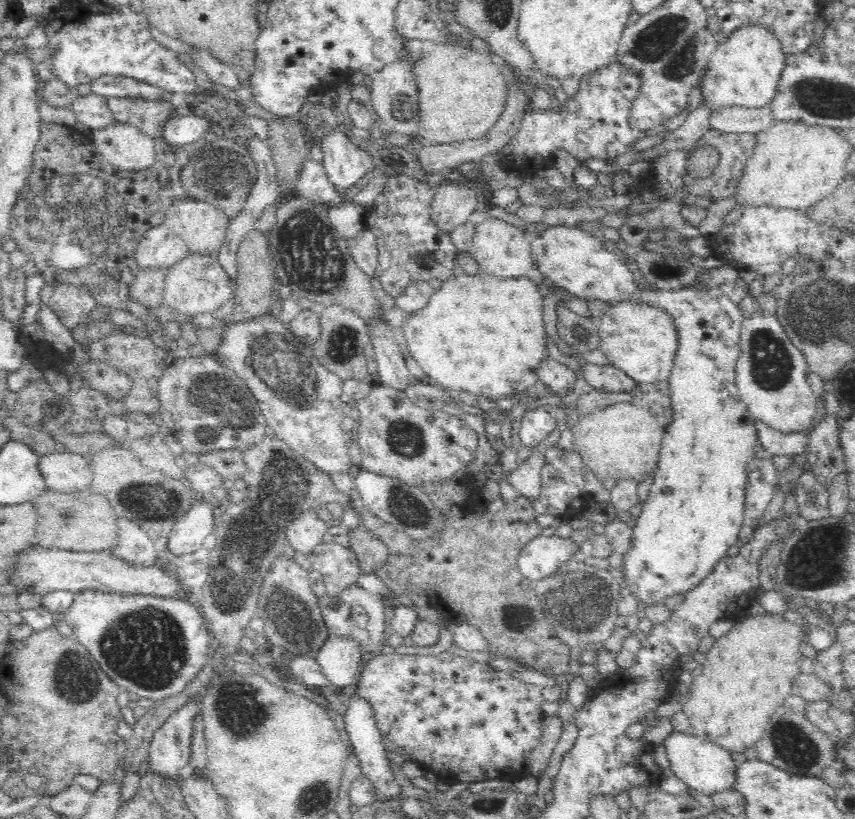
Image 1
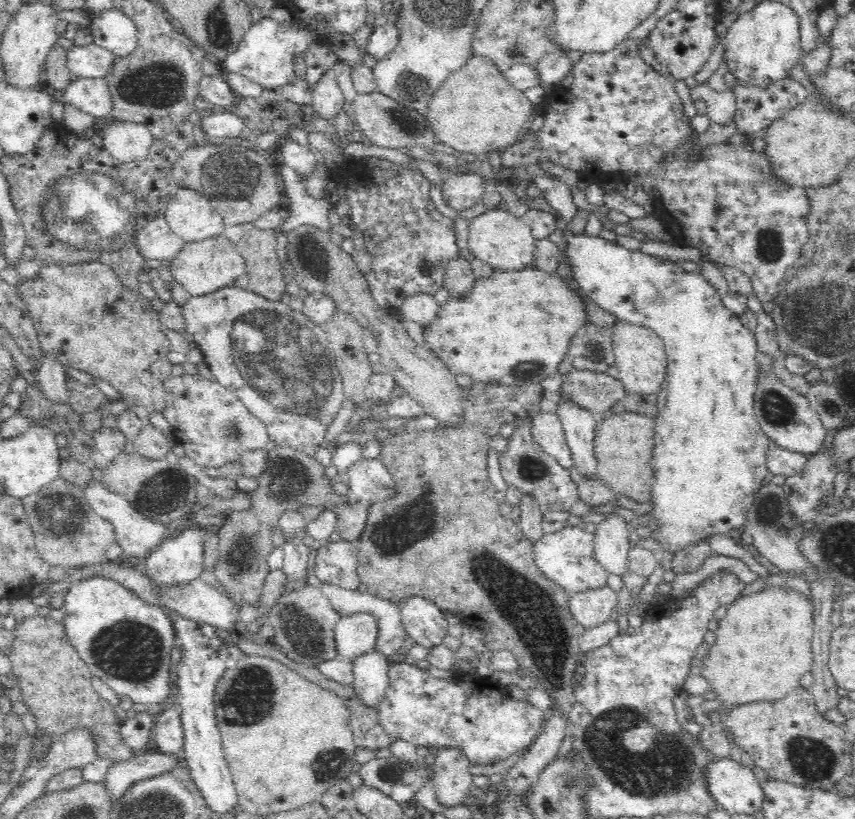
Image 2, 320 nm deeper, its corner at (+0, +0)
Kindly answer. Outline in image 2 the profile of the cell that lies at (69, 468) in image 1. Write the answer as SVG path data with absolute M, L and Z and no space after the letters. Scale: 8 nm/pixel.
M90 479L83 486L83 491L94 512L114 524L116 542L124 549L124 556L136 557L140 560L148 556L164 540L168 526L146 518L145 515L134 510L124 495L108 489L102 481Z

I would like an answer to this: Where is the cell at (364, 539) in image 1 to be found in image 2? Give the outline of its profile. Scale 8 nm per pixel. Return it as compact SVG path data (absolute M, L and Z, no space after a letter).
M351 500L349 504L339 504L333 507L338 522L336 531L347 541L360 541L368 520L369 505L362 501Z

